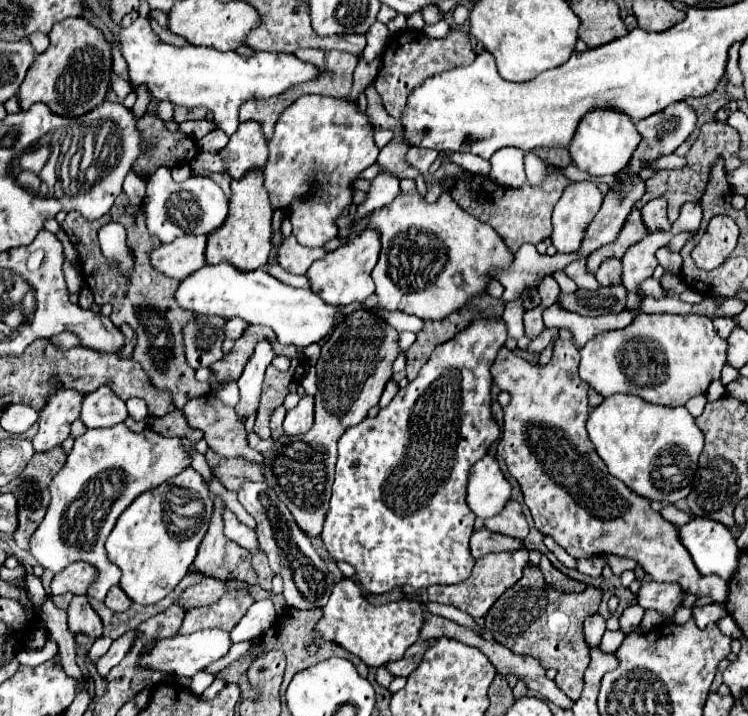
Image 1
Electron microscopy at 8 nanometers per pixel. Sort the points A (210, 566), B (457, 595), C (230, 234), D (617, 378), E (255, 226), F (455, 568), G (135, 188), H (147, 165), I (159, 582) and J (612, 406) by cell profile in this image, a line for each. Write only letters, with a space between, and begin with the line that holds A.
A
B
C E
D
F
G
H
I
J

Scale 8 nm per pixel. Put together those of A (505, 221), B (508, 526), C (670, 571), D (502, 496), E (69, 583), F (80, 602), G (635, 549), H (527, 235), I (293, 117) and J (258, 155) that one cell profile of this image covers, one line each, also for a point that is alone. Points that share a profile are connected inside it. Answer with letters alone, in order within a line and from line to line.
A H
B
C G
D
E
F
I
J

